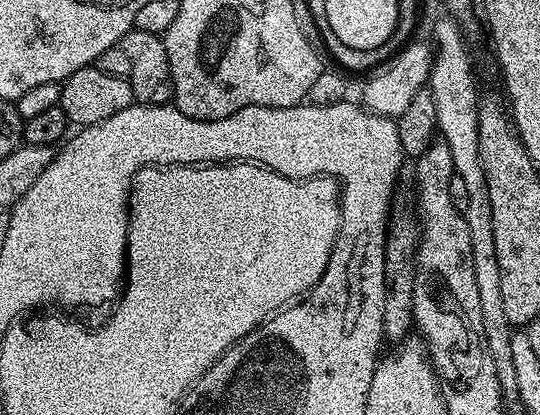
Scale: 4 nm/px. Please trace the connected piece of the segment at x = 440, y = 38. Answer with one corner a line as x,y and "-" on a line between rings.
446,18
433,28
434,56
427,85
435,101
438,135
451,151
454,175
462,178
467,191
467,206
462,216
467,222
470,235
472,266
475,269
475,284
479,291
480,314
482,315
484,338
489,353
495,362
496,377
506,397
514,397
518,390
515,366
512,363
510,338
513,325
504,313
503,292
500,289
498,255
495,253
494,218
491,214
491,196
487,189
483,166
479,159
478,102
481,97
471,64
471,58
461,36
462,29
457,20

